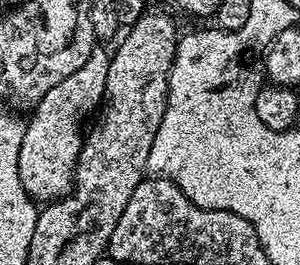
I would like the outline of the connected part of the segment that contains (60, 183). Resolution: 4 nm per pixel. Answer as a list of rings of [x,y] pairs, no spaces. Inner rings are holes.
[[[94,46],[86,63],[46,91],[25,123],[22,145],[18,152],[18,176],[23,190],[36,202],[58,200],[70,191],[75,178],[77,158],[84,139],[82,122],[105,99],[106,76],[109,74],[109,53]]]

